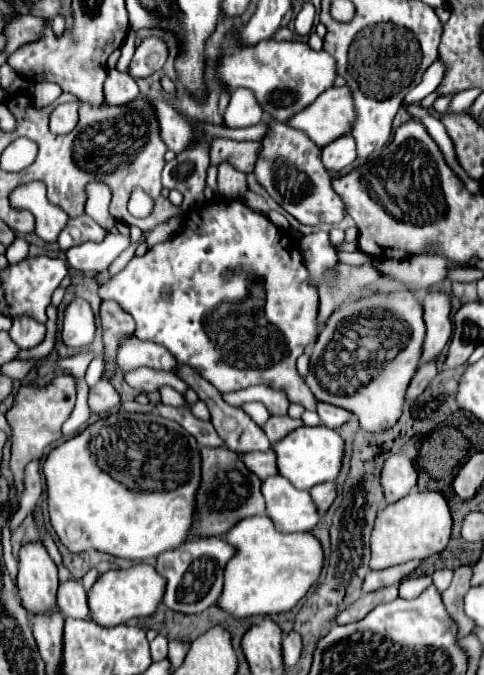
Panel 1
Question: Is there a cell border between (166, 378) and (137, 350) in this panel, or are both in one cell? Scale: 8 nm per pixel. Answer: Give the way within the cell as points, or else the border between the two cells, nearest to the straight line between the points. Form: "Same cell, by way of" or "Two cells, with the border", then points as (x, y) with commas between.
Two cells, with the border (124, 372), (128, 370), (138, 369), (139, 367), (144, 366), (153, 369), (174, 372)

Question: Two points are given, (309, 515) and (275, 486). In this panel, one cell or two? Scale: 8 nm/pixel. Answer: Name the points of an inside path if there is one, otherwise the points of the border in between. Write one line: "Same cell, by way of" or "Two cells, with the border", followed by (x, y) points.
Same cell, by way of (294, 495)

